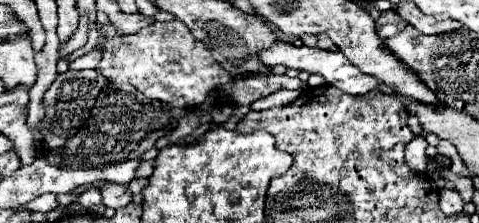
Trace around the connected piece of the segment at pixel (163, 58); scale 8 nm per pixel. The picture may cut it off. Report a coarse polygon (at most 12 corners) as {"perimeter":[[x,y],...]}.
{"perimeter":[[176,19],[120,37],[108,25],[98,65],[148,99],[200,105],[226,89],[252,105],[288,75],[232,79]]}

